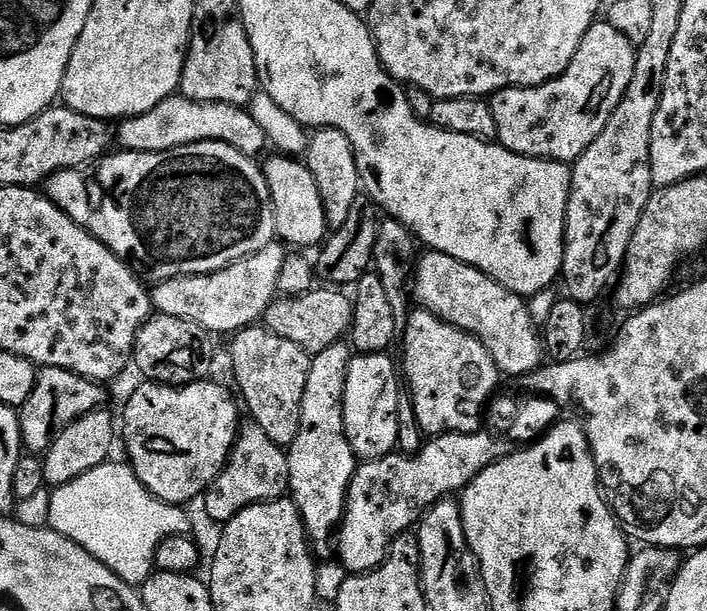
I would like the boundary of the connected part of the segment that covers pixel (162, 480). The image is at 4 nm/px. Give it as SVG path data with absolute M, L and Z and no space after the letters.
M211 379L179 386L144 382L124 408L122 440L124 436L124 444L128 447L127 463L131 464L136 477L145 488L165 504L184 506L187 505L187 500L192 500L195 496L196 499L203 497L214 478L223 472L228 456L236 444L236 434L242 423L237 397L232 397L222 385L212 383Z

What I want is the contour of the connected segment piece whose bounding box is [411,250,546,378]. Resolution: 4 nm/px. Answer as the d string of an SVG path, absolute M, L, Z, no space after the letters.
M431 250L425 253L425 256L423 253L417 259L414 279L411 281L411 295L423 311L432 312L442 317L447 324L481 340L505 377L525 376L545 363L546 349L542 332L531 321L525 297L506 290L506 286L482 270L450 254Z

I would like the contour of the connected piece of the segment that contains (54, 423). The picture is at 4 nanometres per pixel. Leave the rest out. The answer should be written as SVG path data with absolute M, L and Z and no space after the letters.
M40 368L36 373L34 390L30 390L28 400L18 409L24 448L32 454L47 452L54 438L70 422L107 405L104 403L108 400L108 392L104 388L107 387L103 383L87 380L64 368Z

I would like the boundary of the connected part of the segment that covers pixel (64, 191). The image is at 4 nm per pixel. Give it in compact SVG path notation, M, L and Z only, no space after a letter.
M207 140L169 152L120 150L117 153L83 168L55 172L46 182L46 195L145 281L217 272L235 260L254 255L277 239L274 206L264 169L253 157L234 150L234 146Z

